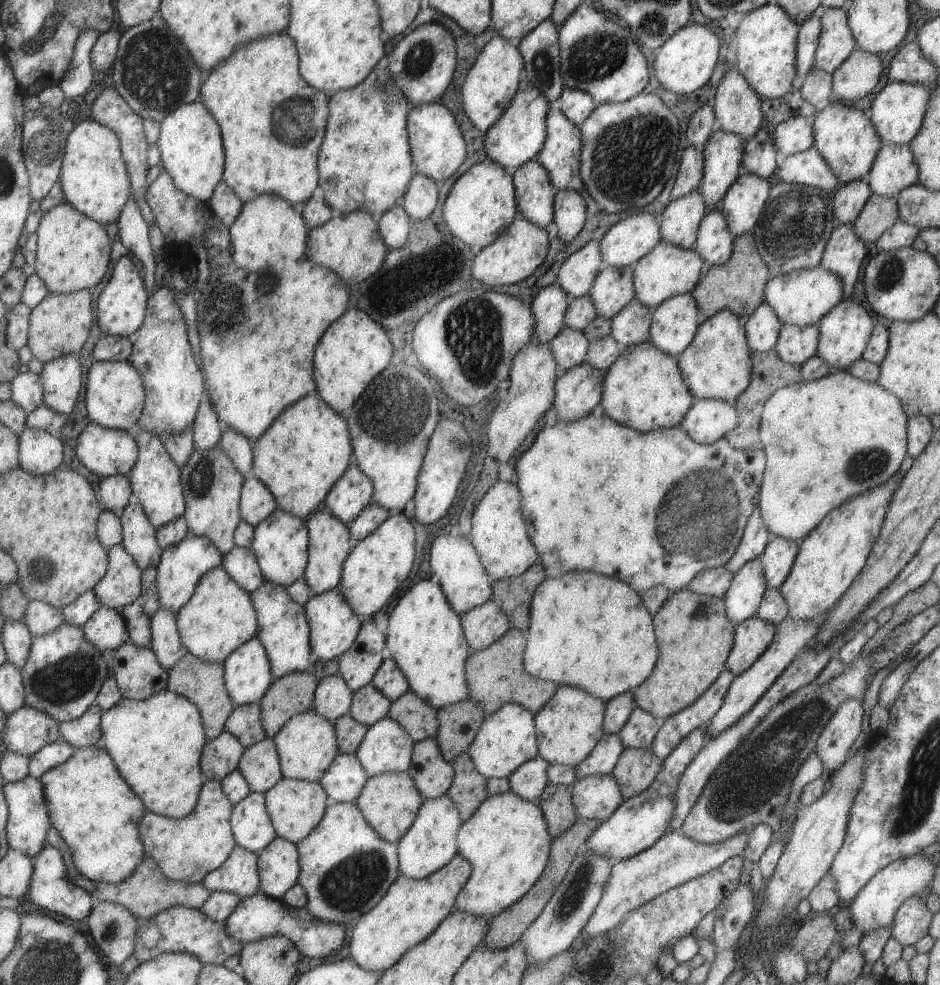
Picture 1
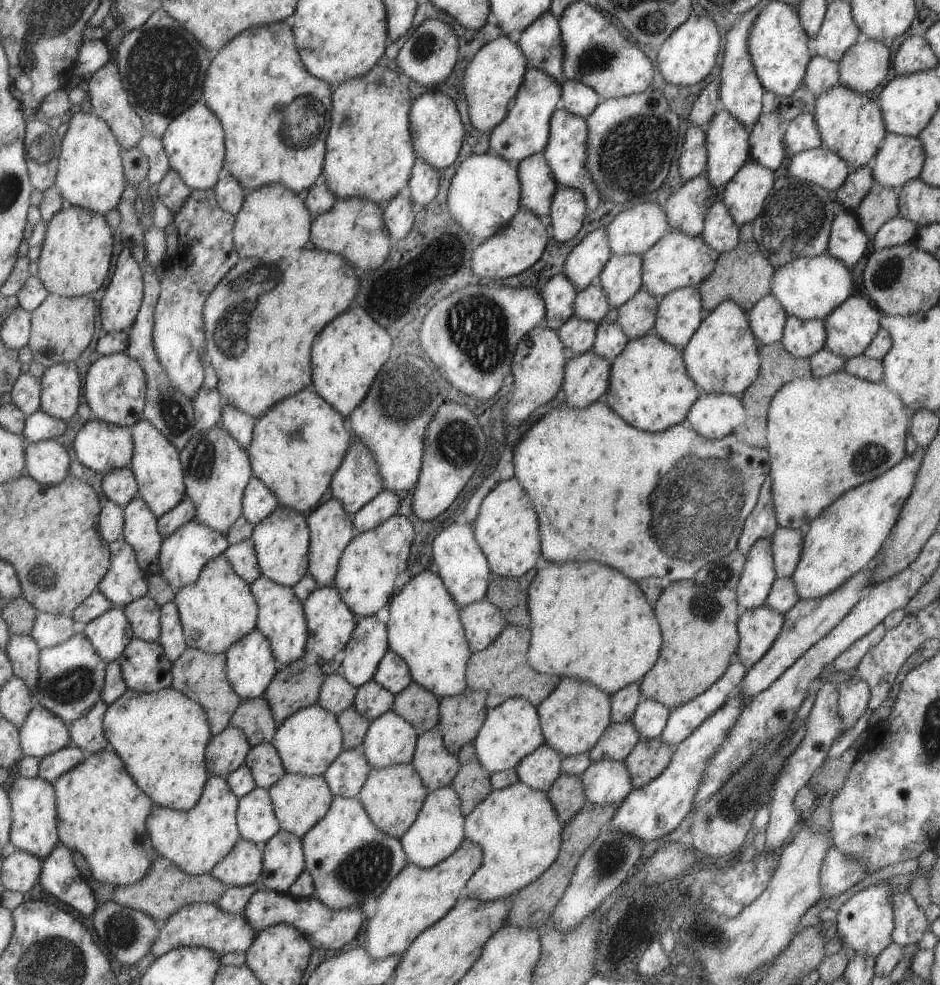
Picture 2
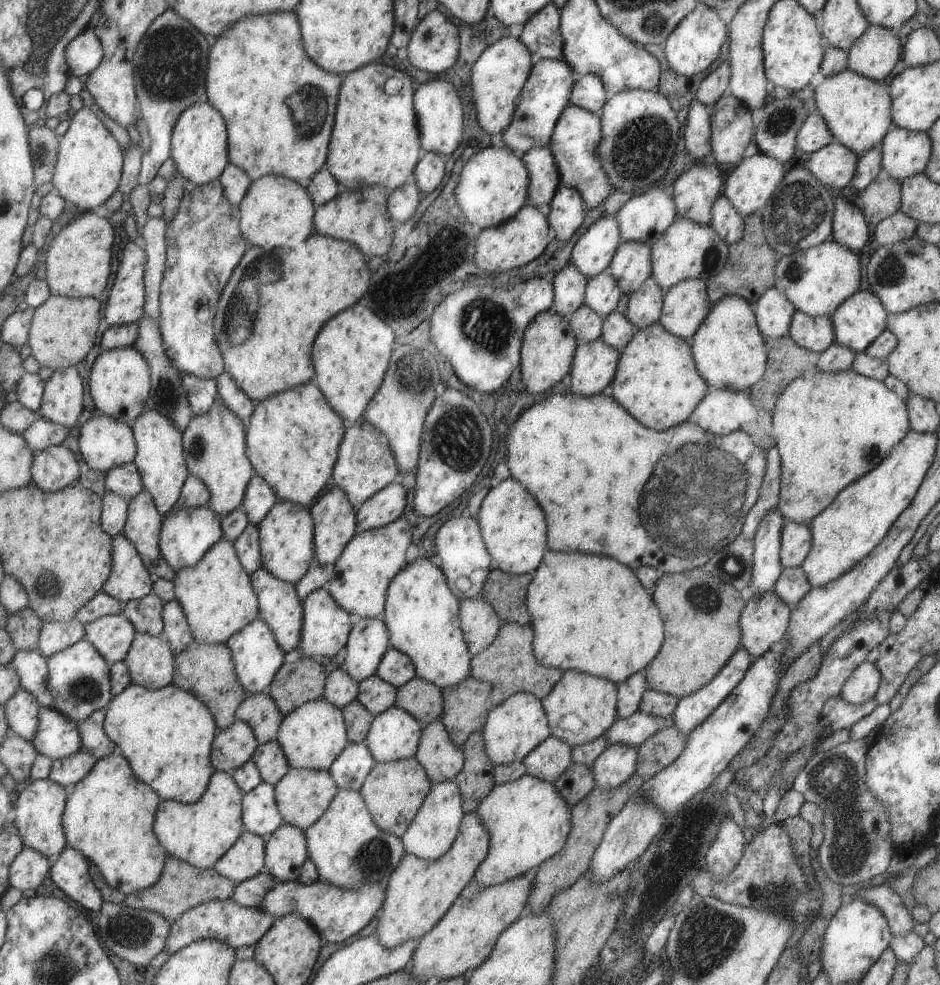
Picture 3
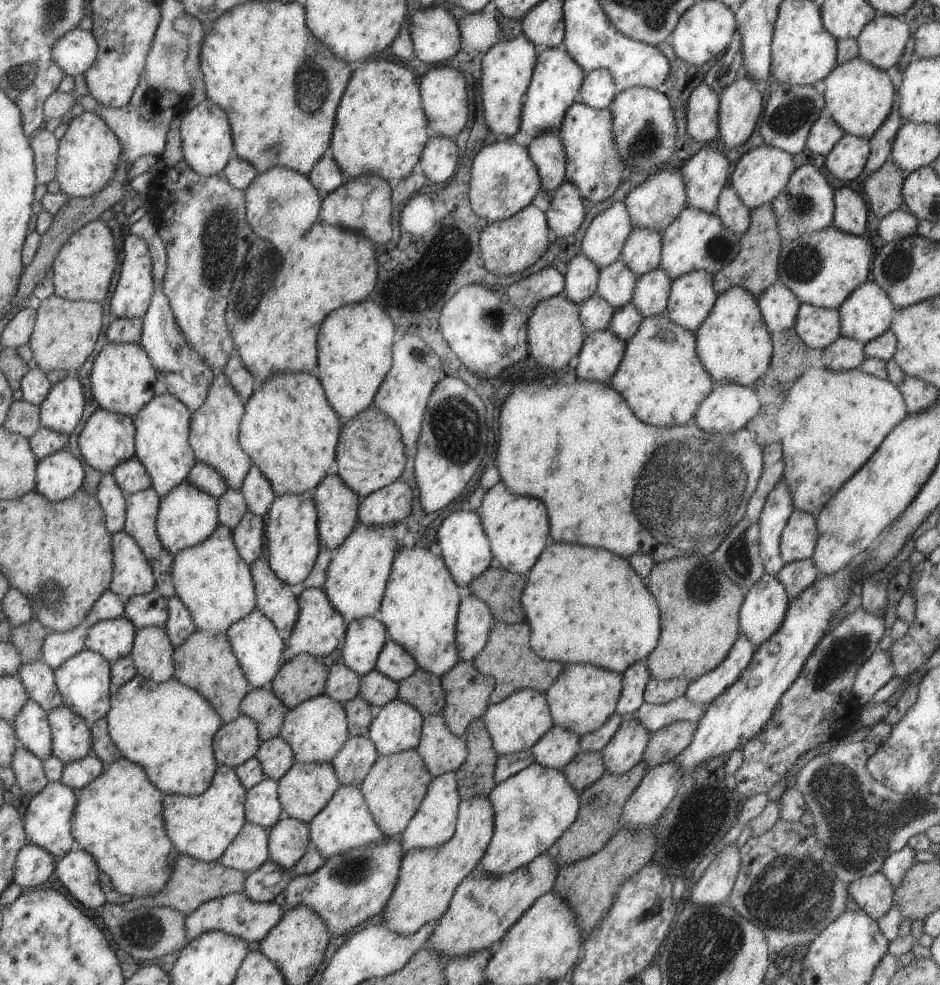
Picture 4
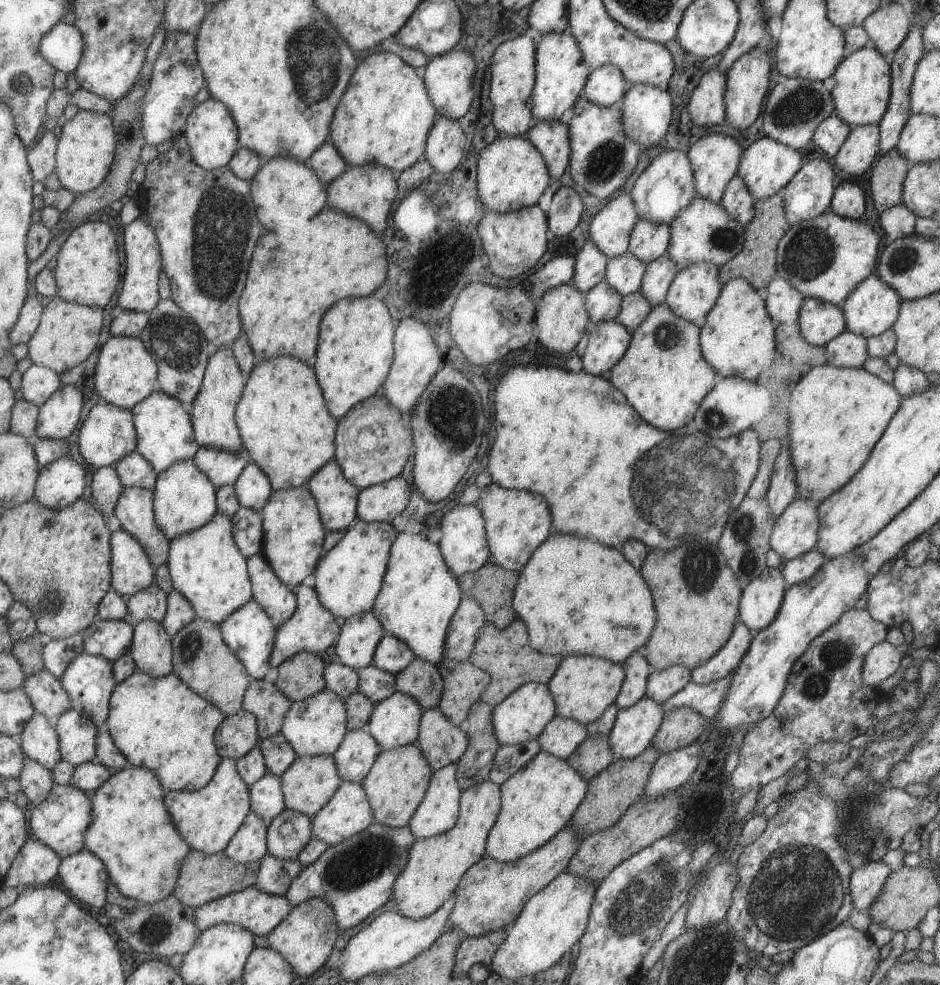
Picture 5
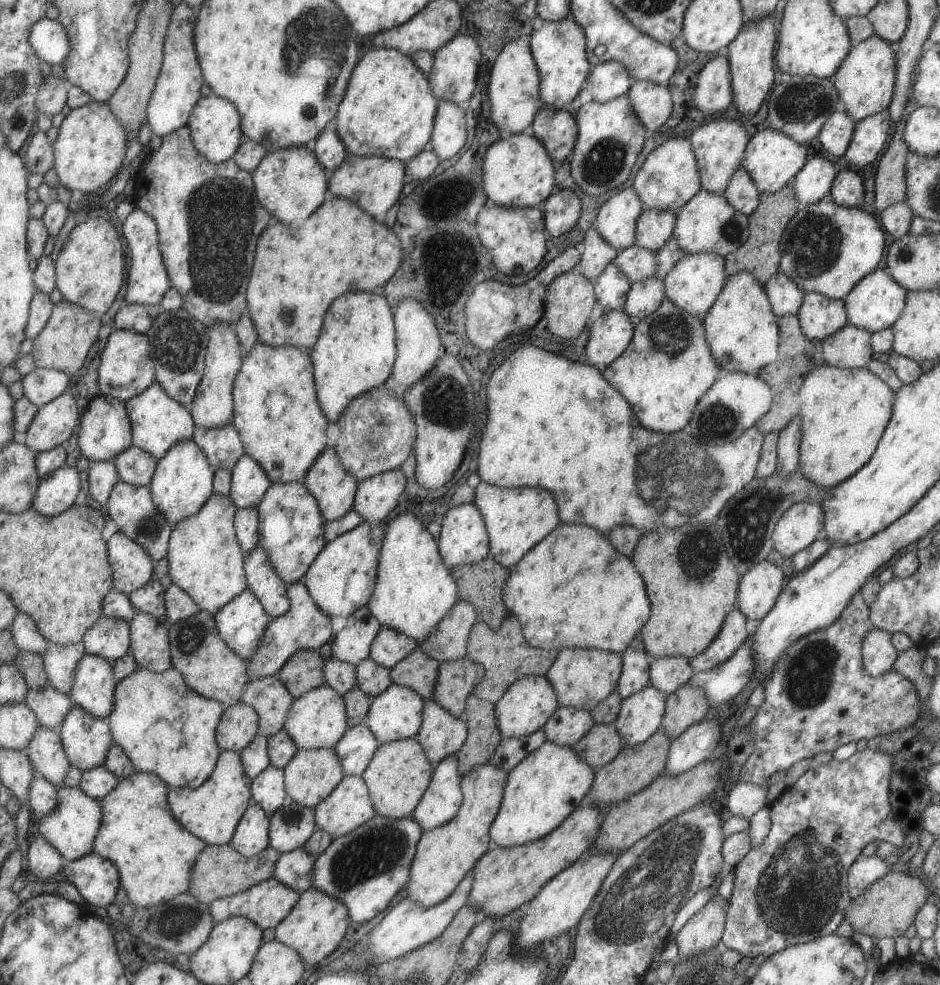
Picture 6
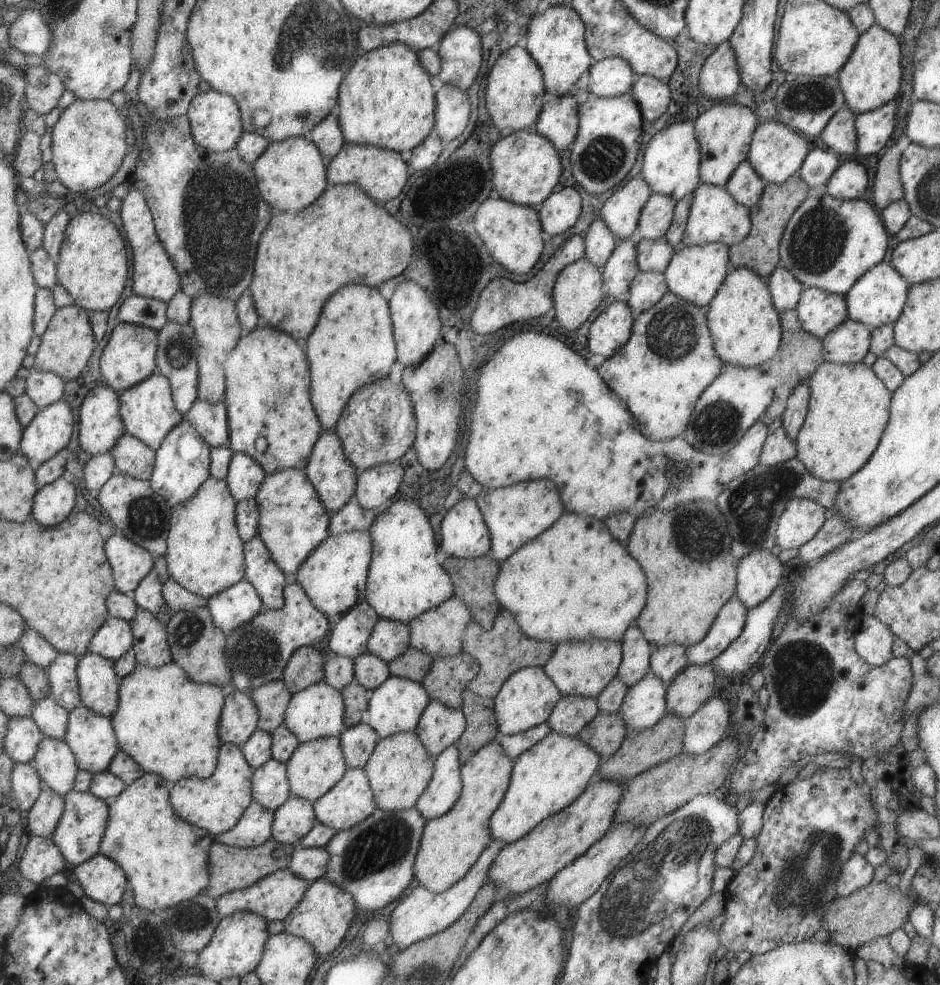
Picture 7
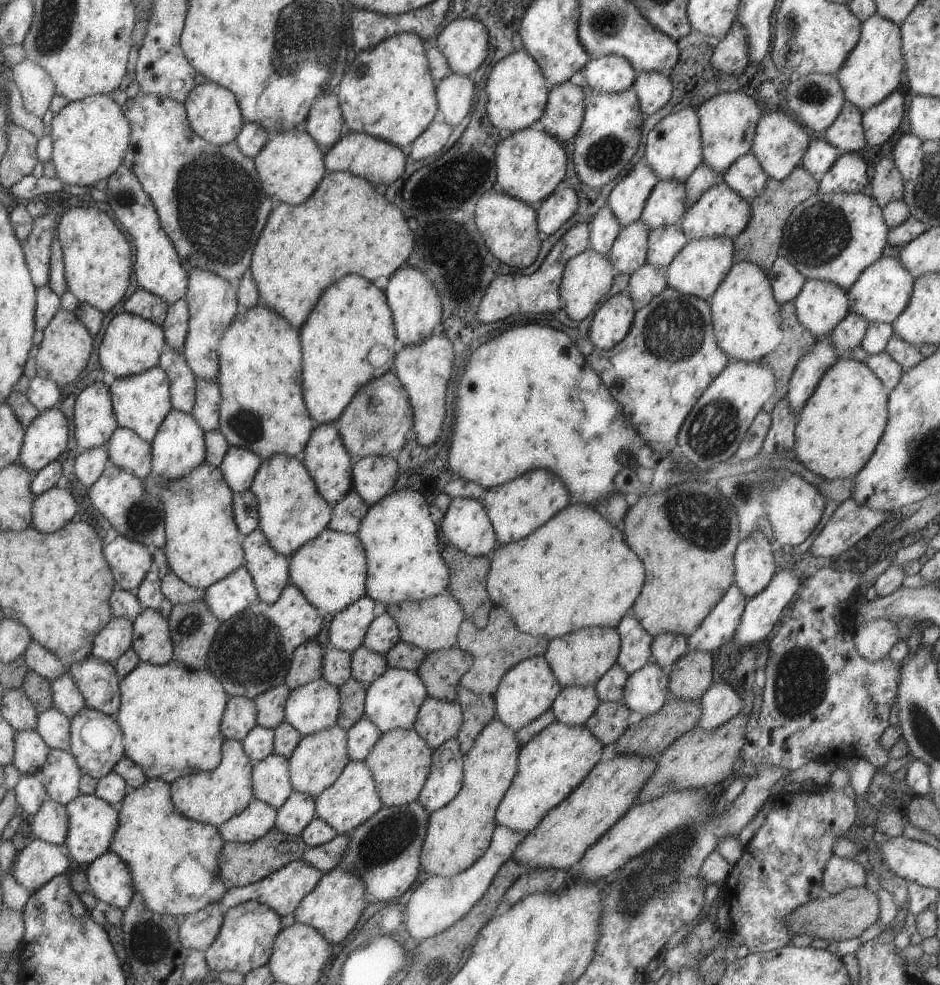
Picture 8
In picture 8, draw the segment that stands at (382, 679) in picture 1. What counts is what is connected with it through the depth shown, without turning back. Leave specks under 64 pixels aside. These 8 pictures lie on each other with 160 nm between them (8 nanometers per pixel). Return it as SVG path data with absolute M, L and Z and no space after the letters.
M379 609L376 618L367 628L363 646L385 656L387 650L399 641L399 630L395 620L386 611Z

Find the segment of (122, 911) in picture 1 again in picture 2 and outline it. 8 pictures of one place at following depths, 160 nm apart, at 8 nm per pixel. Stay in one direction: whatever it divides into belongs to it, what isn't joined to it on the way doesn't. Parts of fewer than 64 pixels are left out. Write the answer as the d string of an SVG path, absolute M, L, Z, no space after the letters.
M112 900L98 903L92 912L91 920L93 920L93 928L99 936L99 940L105 944L107 952L121 964L129 964L129 966L150 952L151 945L160 931L159 924L148 914L121 906Z

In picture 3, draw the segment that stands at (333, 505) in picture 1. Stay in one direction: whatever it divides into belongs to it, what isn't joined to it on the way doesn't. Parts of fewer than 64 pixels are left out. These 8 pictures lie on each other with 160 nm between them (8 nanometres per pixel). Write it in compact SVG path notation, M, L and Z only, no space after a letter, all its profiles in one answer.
M364 420L344 430L331 477L335 485L345 493L352 506L357 508L366 498L387 484L399 483L401 472L395 462L387 437L370 422Z

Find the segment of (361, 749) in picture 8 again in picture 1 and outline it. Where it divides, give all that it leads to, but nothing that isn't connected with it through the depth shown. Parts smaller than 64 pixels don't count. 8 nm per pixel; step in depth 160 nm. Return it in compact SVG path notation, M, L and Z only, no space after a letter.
M338 753L319 782L330 802L342 803L359 796L367 777L356 755Z

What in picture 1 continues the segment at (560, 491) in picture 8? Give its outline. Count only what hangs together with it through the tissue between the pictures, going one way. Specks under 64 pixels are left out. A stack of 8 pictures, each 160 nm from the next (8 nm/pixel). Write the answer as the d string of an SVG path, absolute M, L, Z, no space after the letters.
M497 479L475 505L467 537L492 580L519 576L528 566L538 562L536 548L533 548L526 533L520 502L517 485Z

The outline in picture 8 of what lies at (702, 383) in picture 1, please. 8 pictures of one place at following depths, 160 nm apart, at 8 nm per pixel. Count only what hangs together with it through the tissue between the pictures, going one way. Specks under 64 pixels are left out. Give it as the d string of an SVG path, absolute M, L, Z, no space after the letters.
M751 262L734 263L709 303L717 347L730 361L759 361L777 348L783 338L780 305L773 299L766 273Z

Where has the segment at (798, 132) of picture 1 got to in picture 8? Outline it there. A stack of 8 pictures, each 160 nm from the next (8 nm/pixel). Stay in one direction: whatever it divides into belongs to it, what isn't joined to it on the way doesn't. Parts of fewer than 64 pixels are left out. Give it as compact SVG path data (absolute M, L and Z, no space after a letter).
M845 101L838 116L824 131L823 139L842 153L854 153L866 146L859 109Z

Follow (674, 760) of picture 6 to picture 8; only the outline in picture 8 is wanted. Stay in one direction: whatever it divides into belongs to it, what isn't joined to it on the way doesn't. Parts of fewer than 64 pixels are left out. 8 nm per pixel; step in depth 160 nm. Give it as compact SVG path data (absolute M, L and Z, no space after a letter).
M727 682L712 683L701 695L699 704L700 714L696 727L707 732L725 724L743 708L743 700Z

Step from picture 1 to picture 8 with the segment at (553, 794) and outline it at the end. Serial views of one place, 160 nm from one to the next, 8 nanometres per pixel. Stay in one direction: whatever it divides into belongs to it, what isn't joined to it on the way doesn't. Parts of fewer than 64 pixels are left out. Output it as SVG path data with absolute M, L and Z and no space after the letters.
M599 702L594 714L587 718L584 726L599 740L602 747L614 743L628 728L630 711L621 702Z

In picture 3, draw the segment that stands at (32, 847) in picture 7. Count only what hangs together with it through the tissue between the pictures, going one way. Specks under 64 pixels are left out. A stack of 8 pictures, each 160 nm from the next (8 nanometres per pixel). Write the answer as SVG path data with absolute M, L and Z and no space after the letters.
M24 846L9 865L9 886L25 894L32 893L49 876L51 865L51 858Z

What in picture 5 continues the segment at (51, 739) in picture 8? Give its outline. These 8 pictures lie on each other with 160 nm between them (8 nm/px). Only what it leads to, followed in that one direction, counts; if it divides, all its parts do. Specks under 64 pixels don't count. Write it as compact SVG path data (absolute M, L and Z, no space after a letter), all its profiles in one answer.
M47 670L26 676L21 689L30 700L34 712L46 716L51 721L71 709L68 694L60 679Z

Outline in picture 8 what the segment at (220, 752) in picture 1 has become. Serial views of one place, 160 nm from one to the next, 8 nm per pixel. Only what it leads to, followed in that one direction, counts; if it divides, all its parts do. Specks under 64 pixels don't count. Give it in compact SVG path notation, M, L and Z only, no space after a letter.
M241 696L229 697L220 722L224 739L243 741L249 730L257 725L254 700Z

